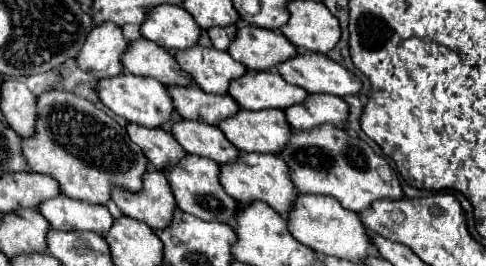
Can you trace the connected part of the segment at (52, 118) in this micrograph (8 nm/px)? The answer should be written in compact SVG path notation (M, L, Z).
M66 89L40 93L36 107L36 135L22 137L24 159L32 171L54 177L60 183L62 195L102 205L110 199L114 187L126 191L142 189L146 157L142 149L130 141L126 129L106 115L106 111Z

